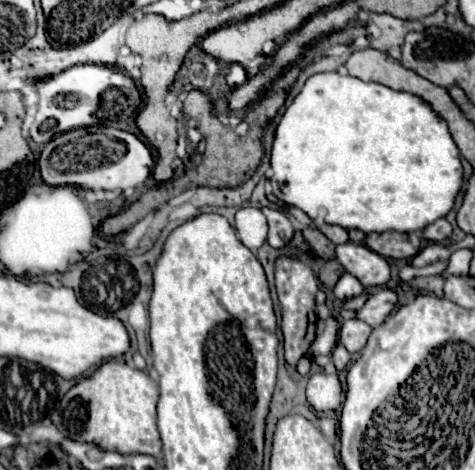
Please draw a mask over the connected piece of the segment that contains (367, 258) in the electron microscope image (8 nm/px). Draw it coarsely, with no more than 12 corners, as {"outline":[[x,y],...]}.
{"outline":[[364,244],[336,246],[336,258],[366,288],[390,280],[386,258]]}

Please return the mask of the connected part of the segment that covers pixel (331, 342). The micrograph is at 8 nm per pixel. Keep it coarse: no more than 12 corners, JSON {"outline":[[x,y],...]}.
{"outline":[[326,320],[326,328],[310,346],[312,358],[330,354],[336,346],[338,322]]}

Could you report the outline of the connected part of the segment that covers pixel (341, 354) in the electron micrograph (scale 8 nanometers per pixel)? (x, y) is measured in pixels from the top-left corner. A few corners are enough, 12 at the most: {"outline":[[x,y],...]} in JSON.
{"outline":[[342,344],[334,348],[332,362],[336,370],[348,366],[350,354]]}

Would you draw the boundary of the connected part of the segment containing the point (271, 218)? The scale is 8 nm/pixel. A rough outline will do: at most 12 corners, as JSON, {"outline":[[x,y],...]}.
{"outline":[[262,208],[268,218],[268,244],[282,248],[294,234],[288,216]]}

